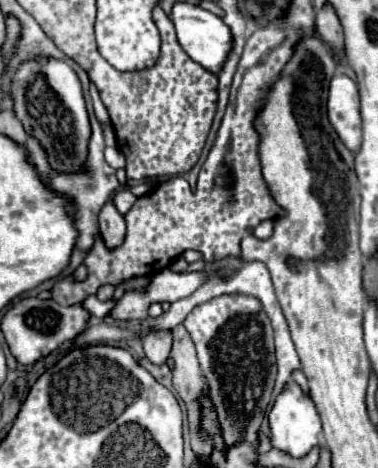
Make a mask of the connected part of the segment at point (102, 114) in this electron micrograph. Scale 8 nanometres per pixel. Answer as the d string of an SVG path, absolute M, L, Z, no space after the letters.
M91 81L89 91L93 102L94 113L97 119L103 124L110 124L111 121L108 112L100 98L97 88Z

